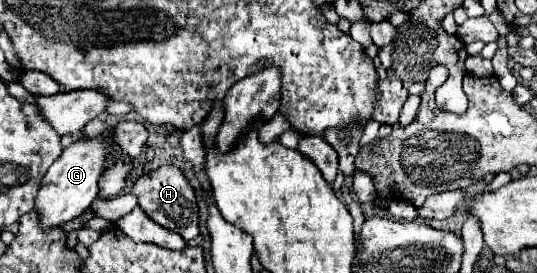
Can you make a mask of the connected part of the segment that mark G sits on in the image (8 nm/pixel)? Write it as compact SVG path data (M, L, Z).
M79 139L71 147L65 147L63 155L49 167L47 175L43 177L43 183L35 199L35 213L39 217L41 229L49 231L53 227L61 227L63 223L79 217L85 209L89 209L99 189L97 185L99 175L103 173L105 165L113 163L115 163L115 153L105 147L103 139L93 139L93 141Z

